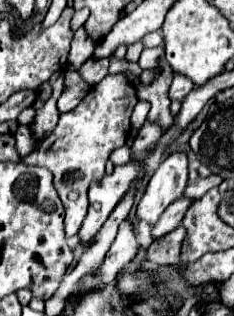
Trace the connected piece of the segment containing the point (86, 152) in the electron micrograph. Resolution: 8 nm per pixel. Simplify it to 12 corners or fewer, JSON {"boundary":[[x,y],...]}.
{"boundary":[[106,75],[24,165],[52,171],[66,237],[126,144],[136,89]]}

